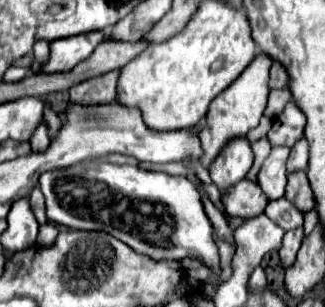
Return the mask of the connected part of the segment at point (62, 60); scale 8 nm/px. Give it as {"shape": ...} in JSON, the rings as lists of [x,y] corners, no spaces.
{"shape":[[[103,32],[77,34],[75,38],[59,38],[51,42],[51,58],[43,66],[43,72],[67,72],[81,60],[87,60],[97,44],[105,38]]]}

